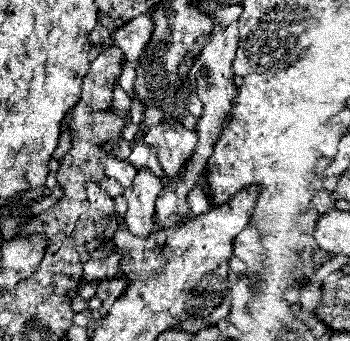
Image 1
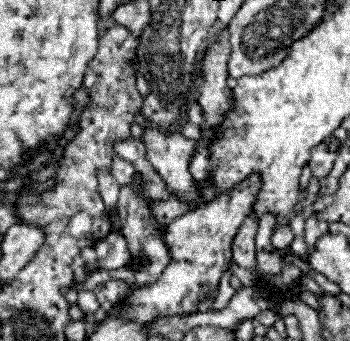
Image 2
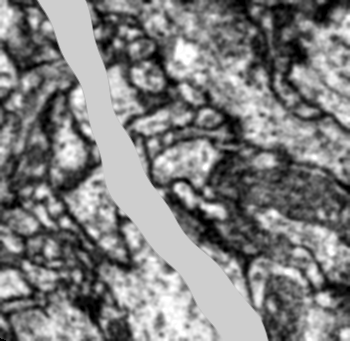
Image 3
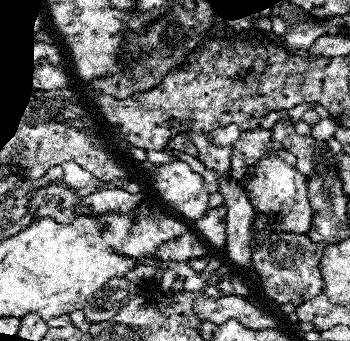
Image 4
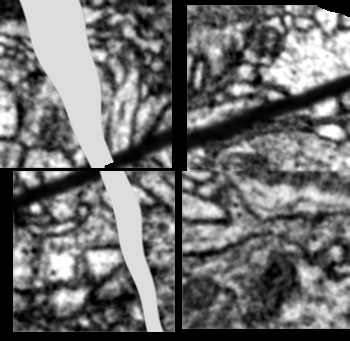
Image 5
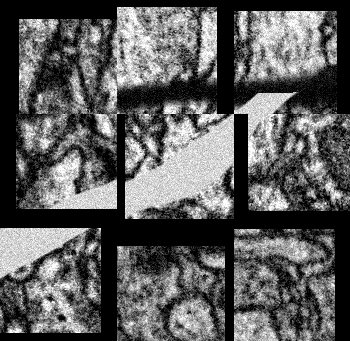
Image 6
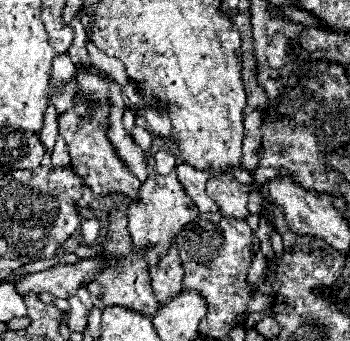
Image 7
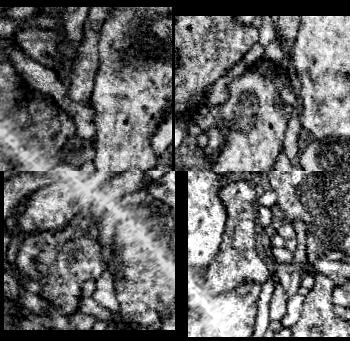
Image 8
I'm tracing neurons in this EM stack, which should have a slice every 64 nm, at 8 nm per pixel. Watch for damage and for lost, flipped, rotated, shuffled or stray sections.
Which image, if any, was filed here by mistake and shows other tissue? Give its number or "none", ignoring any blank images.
none

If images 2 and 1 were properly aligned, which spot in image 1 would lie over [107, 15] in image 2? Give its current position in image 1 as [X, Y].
[99, 34]

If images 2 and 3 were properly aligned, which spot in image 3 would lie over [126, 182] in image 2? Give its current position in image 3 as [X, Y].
[200, 114]

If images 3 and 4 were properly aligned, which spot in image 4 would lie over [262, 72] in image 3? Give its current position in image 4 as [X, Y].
[179, 76]

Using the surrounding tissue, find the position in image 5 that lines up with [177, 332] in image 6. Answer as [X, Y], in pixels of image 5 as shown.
[40, 176]

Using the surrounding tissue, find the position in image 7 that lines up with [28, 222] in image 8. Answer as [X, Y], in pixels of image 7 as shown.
[330, 226]

